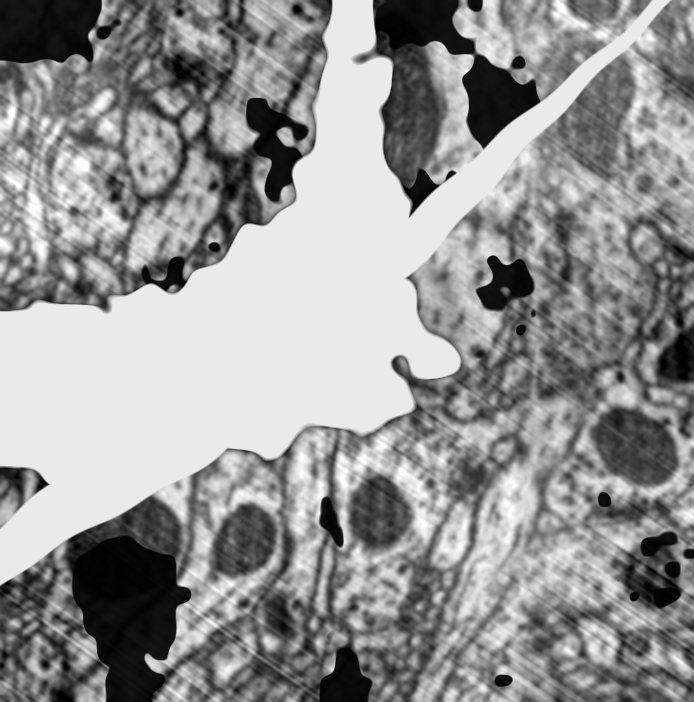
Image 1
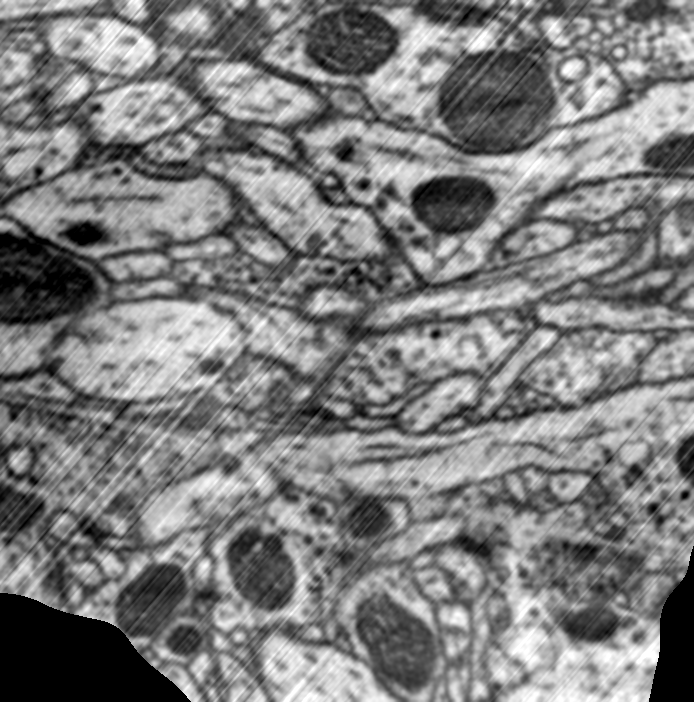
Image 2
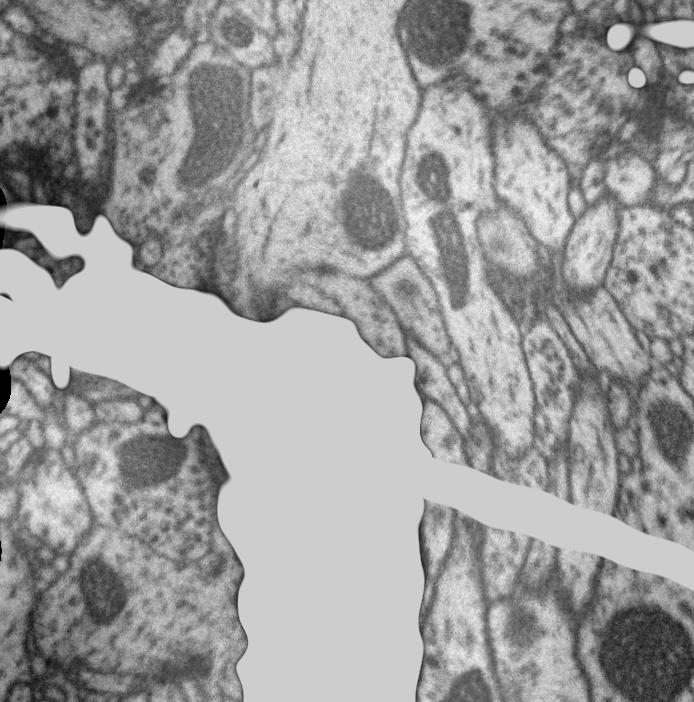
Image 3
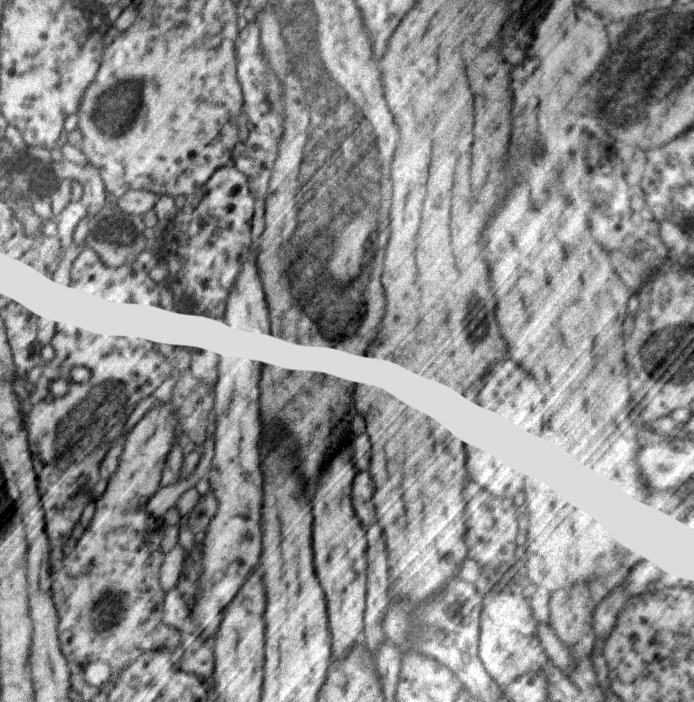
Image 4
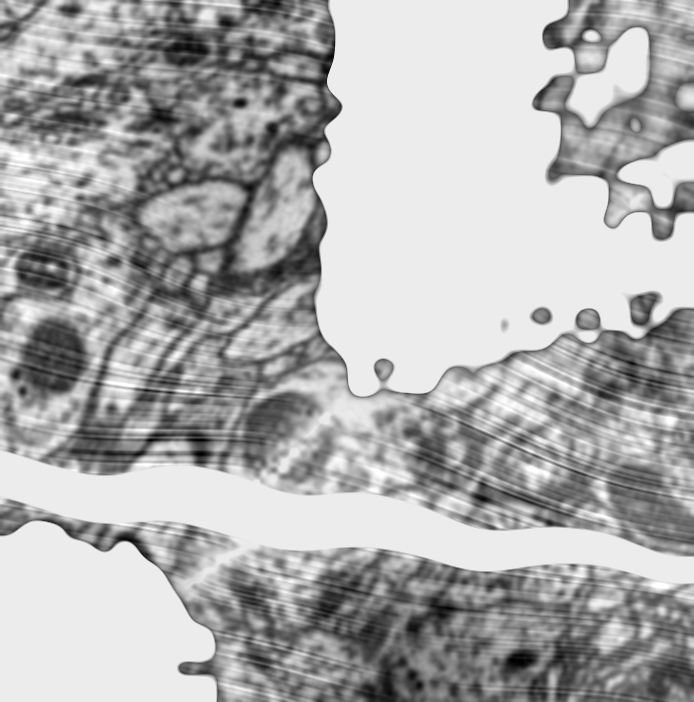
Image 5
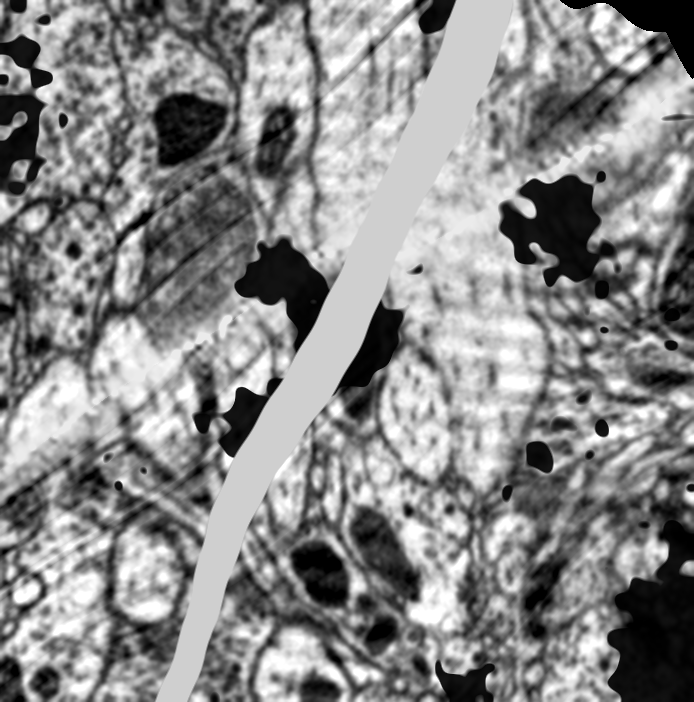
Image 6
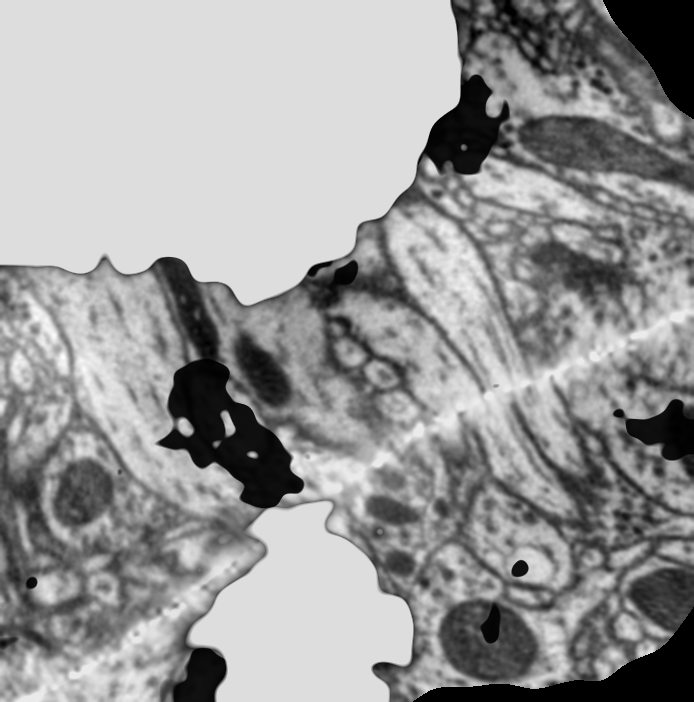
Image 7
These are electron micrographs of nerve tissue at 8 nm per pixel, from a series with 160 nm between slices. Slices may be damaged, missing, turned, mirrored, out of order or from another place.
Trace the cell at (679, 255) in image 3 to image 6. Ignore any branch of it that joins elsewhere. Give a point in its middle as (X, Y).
(62, 274)

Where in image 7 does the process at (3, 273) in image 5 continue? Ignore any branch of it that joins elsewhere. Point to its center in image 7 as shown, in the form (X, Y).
(576, 237)

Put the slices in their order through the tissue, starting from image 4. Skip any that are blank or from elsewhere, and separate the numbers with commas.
4, 7, 6, 5, 3, 1, 2

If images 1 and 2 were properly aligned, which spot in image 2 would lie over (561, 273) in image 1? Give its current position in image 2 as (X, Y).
(116, 450)

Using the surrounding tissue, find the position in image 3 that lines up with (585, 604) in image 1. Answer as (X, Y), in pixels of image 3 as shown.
(152, 647)

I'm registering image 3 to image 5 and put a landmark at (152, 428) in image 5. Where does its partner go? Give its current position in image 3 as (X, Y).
(506, 648)

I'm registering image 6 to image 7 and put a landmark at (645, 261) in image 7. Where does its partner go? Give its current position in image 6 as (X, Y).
(2, 549)

